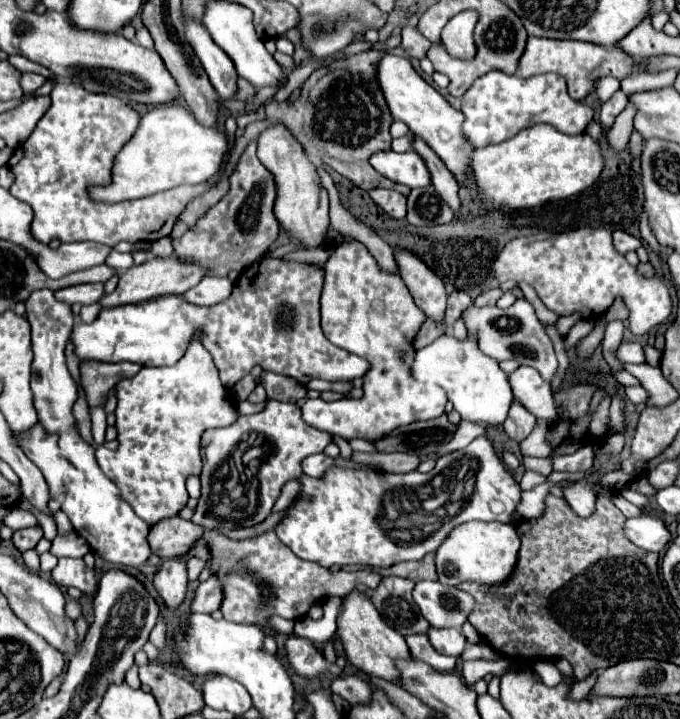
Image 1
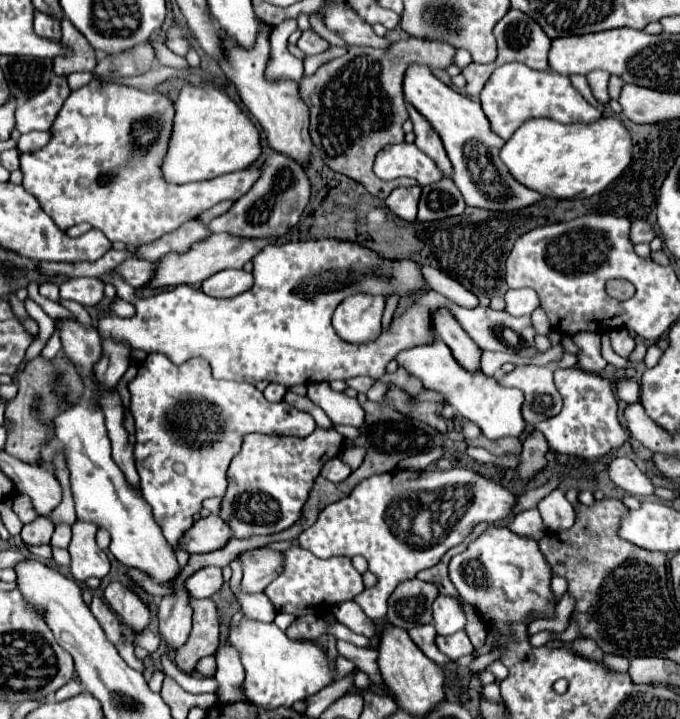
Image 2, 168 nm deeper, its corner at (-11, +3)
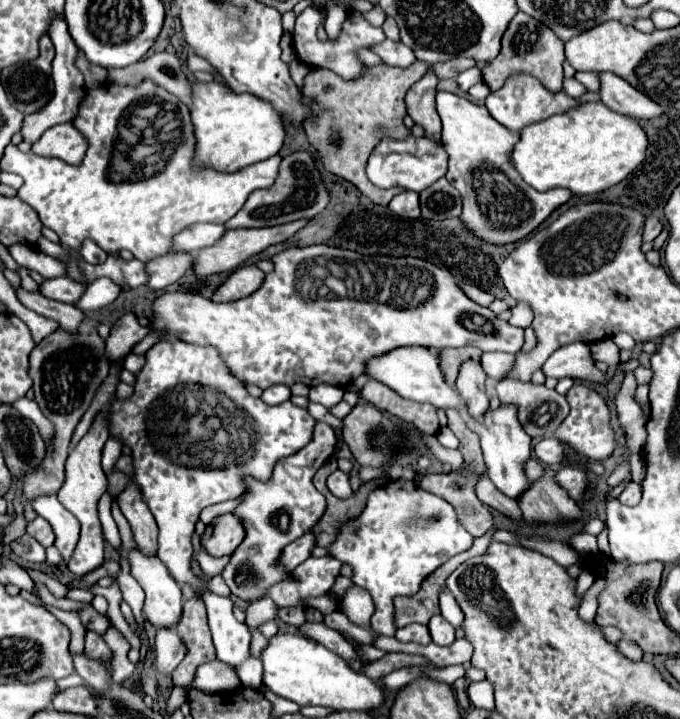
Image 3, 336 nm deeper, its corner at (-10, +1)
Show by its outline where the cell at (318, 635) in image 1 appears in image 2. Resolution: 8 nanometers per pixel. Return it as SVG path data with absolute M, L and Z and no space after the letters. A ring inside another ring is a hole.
M465 468L445 472L395 470L363 480L347 498L329 504L317 522L299 536L299 544L319 558L363 556L369 562L369 570L377 576L377 584L355 596L355 602L371 620L383 620L387 598L397 584L435 566L479 522L493 524L507 518L513 506L515 496L507 488Z

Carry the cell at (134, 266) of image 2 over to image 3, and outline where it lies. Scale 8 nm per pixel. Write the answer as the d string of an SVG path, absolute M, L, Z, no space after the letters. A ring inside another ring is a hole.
M170 252L146 262L148 282L146 286L152 290L162 290L174 284L186 270L192 268L192 254L184 252Z

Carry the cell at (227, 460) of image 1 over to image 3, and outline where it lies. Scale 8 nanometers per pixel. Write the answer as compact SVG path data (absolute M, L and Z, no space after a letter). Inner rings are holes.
M316 422L312 440L310 440L300 452L296 452L296 454L292 454L292 456L288 456L288 458L280 458L280 460L276 462L274 470L272 470L272 476L270 476L266 482L254 480L252 476L246 476L246 478L244 478L246 490L244 490L244 494L242 494L240 506L238 506L232 514L242 520L242 526L244 526L244 530L246 530L246 536L244 536L242 544L238 546L238 550L232 554L230 564L228 564L228 566L224 568L224 572L222 572L222 578L226 580L228 588L230 588L232 594L236 594L238 598L242 598L242 600L246 600L246 602L248 602L248 600L262 598L262 596L264 596L264 590L266 590L270 584L276 584L278 580L284 580L284 578L288 576L288 572L282 572L282 570L276 566L278 552L280 552L286 544L294 542L298 536L306 534L306 532L310 530L310 526L314 526L314 524L320 520L320 516L322 516L322 512L324 512L324 508L326 508L326 500L324 500L324 496L314 488L312 478L314 478L314 474L318 472L318 468L322 468L322 466L334 456L336 442L338 442L336 432L334 432L328 424ZM324 448L326 448L326 462L316 462L316 458L320 456L320 452L322 452Z

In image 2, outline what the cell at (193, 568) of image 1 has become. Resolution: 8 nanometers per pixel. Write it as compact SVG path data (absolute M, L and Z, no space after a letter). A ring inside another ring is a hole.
M207 566L197 570L185 580L185 588L189 590L191 598L211 598L215 592L221 590L223 574L215 566Z

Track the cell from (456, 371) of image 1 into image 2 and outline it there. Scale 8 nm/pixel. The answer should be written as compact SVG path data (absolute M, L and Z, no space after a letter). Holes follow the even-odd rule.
M441 340L429 344L429 346L415 346L409 350L403 350L397 354L397 366L403 368L405 372L409 372L411 376L419 378L423 388L439 392L447 404L451 404L457 414L461 414L463 418L475 422L483 436L489 440L499 440L505 436L515 436L515 438L523 438L525 432L525 422L521 416L521 404L523 404L523 392L521 390L511 390L511 388L503 388L497 384L495 378L487 378L479 372L471 374L467 370L463 370L449 346Z

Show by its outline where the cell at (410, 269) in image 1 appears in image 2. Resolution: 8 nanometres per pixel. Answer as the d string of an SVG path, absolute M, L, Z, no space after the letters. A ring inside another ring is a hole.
M447 310L435 312L435 330L439 338L451 348L455 360L467 370L477 372L481 368L481 350L475 346L475 342L459 328L457 320Z

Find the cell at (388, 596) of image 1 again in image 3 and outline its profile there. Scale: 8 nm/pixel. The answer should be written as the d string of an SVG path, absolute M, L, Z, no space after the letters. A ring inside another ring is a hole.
M492 526L484 536L476 538L472 548L466 552L460 552L452 556L446 564L442 564L430 578L424 580L420 590L414 596L396 596L394 598L394 626L402 628L408 624L428 624L428 620L438 614L438 594L442 588L446 588L446 578L458 568L464 560L478 556L480 552L486 552L488 544L492 542L492 534L496 532L496 526Z

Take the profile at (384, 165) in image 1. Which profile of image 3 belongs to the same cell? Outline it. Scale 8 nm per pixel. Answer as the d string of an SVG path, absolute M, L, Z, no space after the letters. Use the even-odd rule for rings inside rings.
M410 136L408 140L382 140L366 166L366 174L370 178L372 184L376 184L378 188L392 188L392 186L404 186L406 190L414 190L414 192L422 192L424 188L428 188L430 184L434 184L438 178L442 178L448 170L448 156L444 152L442 146L438 144L430 144L430 140L424 138L414 138Z

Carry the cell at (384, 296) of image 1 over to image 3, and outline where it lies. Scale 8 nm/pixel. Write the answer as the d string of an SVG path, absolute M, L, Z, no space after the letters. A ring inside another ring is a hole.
M330 384L312 386L310 388L310 394L308 394L308 398L312 402L318 402L318 404L322 404L326 408L336 406L342 400L342 396L344 396L344 390L342 388L336 388L336 386L330 386Z

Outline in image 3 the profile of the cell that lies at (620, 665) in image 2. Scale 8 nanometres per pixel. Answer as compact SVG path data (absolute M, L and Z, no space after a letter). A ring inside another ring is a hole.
M622 638L616 646L618 646L620 654L624 654L628 660L640 660L642 654L644 654L644 652L634 644L634 642L630 642L630 640L626 640L626 638Z

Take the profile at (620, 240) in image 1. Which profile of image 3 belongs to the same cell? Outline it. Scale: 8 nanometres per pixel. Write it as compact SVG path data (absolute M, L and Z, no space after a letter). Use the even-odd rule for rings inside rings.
M646 218L642 240L644 240L644 242L652 242L660 232L662 232L662 224L660 224L660 220L658 220L658 218Z

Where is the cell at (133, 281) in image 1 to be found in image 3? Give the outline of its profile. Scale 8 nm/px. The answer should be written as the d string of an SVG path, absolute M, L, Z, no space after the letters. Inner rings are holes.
M296 220L296 222L290 222L290 224L284 224L284 226L274 226L274 228L252 228L252 230L226 230L226 234L214 244L214 246L208 246L208 248L202 248L196 252L194 256L194 264L192 264L192 272L196 276L210 276L210 274L222 274L222 272L230 272L238 266L242 266L250 256L254 254L260 254L262 250L266 250L268 246L272 244L278 244L278 242L284 242L288 240L294 232L298 232L302 226L306 224L306 220Z

